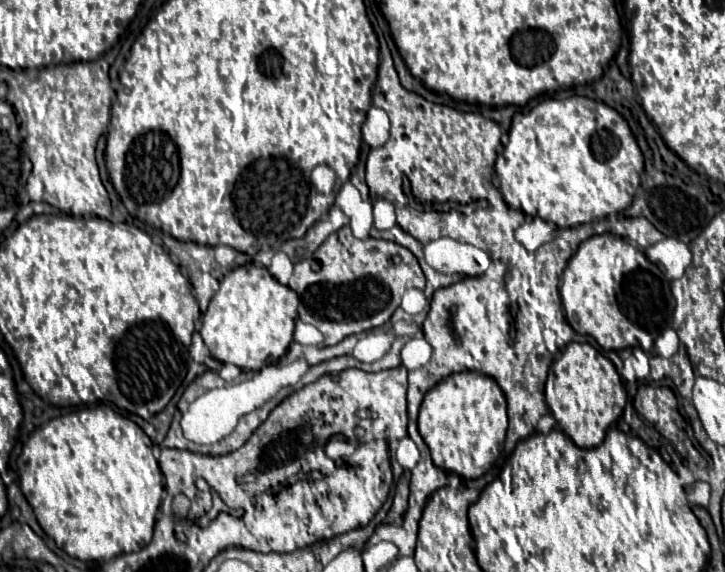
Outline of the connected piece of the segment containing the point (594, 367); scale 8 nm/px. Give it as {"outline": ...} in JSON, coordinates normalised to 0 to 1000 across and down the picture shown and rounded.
{"outline":[[[786,601],[759,640],[753,664],[753,703],[770,745],[792,769],[794,780],[822,783],[830,776],[839,745],[858,727],[863,682],[847,636],[817,601]]]}

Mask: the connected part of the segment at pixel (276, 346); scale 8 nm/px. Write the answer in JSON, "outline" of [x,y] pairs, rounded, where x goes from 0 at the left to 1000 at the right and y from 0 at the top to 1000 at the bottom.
{"outline":[[[353,462],[328,465],[303,490],[303,507],[279,549],[279,594],[301,633],[356,650],[394,619],[403,598],[408,538],[411,517],[406,507],[375,486],[370,469]]]}

